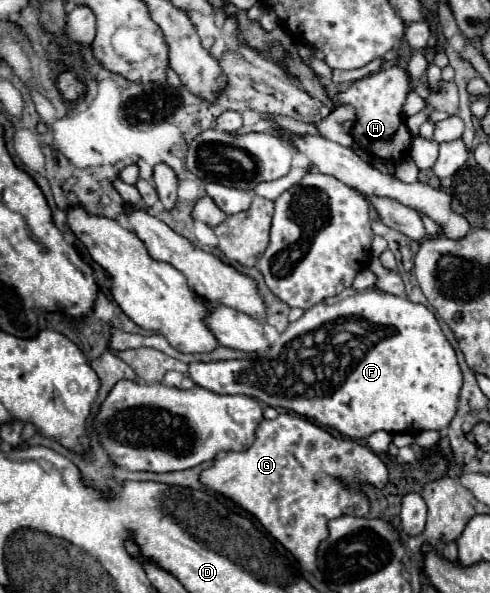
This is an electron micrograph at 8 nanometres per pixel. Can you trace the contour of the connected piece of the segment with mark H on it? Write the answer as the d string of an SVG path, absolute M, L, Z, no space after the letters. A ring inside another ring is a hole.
M388 66L376 74L352 82L344 92L334 94L332 102L334 106L352 106L356 110L352 138L360 148L364 148L374 158L396 164L408 158L408 150L412 146L412 134L406 126L406 118L402 112L410 90L412 86L408 72L400 66Z

